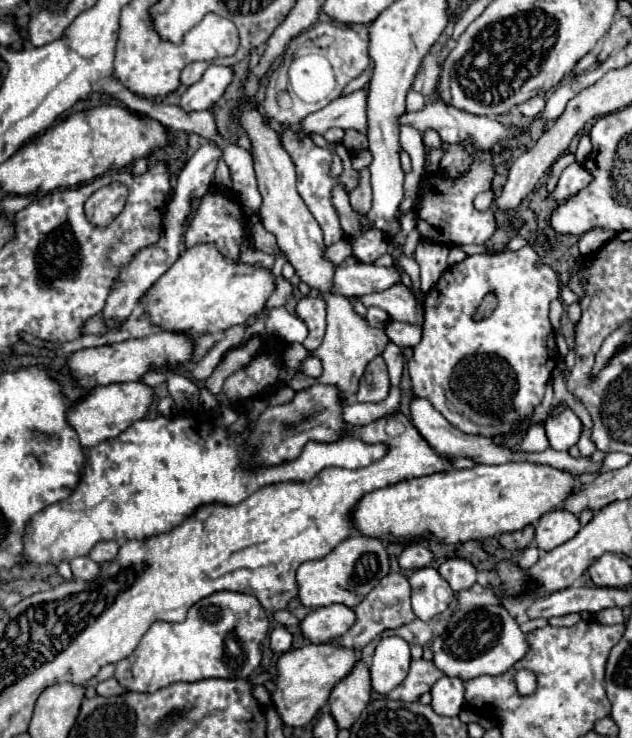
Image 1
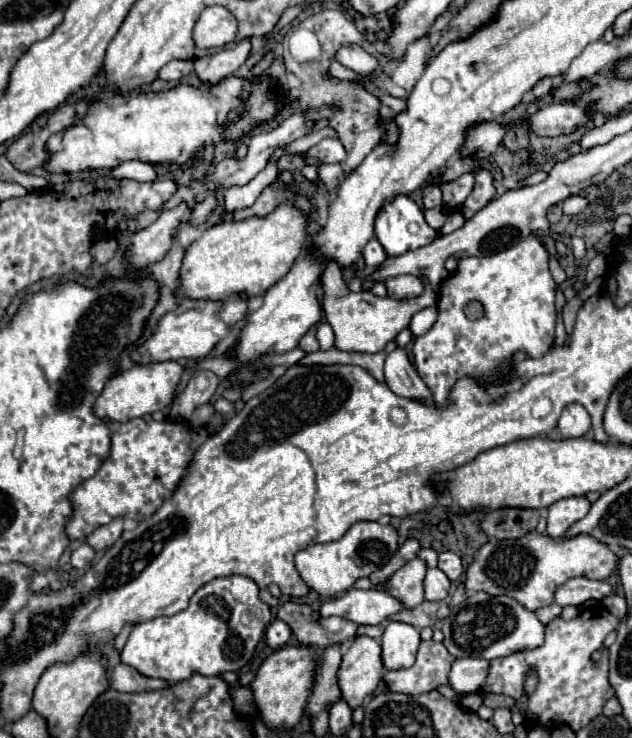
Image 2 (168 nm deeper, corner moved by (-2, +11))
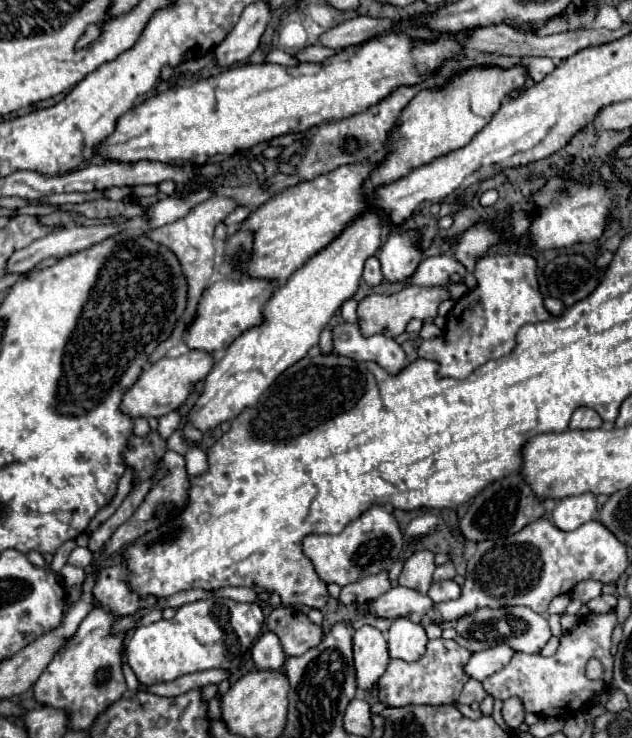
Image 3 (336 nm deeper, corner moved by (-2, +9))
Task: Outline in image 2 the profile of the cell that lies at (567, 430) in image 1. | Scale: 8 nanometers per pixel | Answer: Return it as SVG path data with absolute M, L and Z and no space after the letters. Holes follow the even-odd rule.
M571 403L565 407L557 429L561 431L563 437L583 437L591 429L591 417L583 405Z

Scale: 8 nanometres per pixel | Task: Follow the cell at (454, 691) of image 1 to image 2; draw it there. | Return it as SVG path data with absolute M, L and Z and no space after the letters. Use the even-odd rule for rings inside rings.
M465 657L465 659L457 659L455 665L451 667L449 681L457 693L463 693L463 695L477 693L481 689L481 685L485 683L487 673L489 673L487 659Z

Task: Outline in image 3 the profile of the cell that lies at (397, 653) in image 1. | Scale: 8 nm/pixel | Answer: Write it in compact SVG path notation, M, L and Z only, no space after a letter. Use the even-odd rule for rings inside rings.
M407 617L393 621L389 629L389 657L403 661L417 661L425 653L427 635L421 625Z

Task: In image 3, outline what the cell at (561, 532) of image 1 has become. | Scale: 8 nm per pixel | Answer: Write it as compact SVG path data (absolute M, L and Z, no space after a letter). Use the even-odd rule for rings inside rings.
M593 493L559 499L553 509L553 525L561 531L573 531L591 521L597 513L597 501Z

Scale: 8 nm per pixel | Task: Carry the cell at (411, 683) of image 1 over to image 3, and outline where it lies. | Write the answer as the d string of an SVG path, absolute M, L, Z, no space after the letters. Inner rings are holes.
M435 639L427 643L427 651L419 661L407 663L401 659L391 659L385 675L379 679L379 699L385 705L401 707L401 705L443 705L455 703L465 681L469 679L463 673L465 663L469 661L471 653L457 645L453 639Z

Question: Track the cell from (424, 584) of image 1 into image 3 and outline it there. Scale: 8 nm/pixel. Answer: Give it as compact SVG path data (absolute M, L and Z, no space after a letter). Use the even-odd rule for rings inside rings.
M435 581L429 587L429 597L433 599L433 603L457 599L459 595L461 595L461 587L455 581Z

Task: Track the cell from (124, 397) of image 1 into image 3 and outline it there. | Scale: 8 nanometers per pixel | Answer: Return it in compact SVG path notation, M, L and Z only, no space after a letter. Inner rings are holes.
M189 351L175 359L163 357L157 363L143 369L139 379L123 393L121 411L129 417L163 417L173 409L179 409L191 395L191 385L199 379L205 379L213 367L213 357L205 351Z

